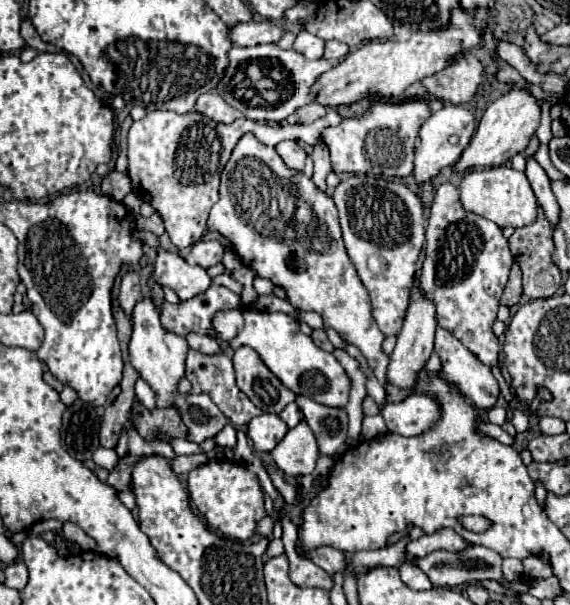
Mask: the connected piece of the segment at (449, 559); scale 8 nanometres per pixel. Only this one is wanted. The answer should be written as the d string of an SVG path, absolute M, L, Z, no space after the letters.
M471 546L463 552L439 550L415 560L415 564L429 576L433 586L453 588L465 582L503 580L501 556L495 550L483 546Z

